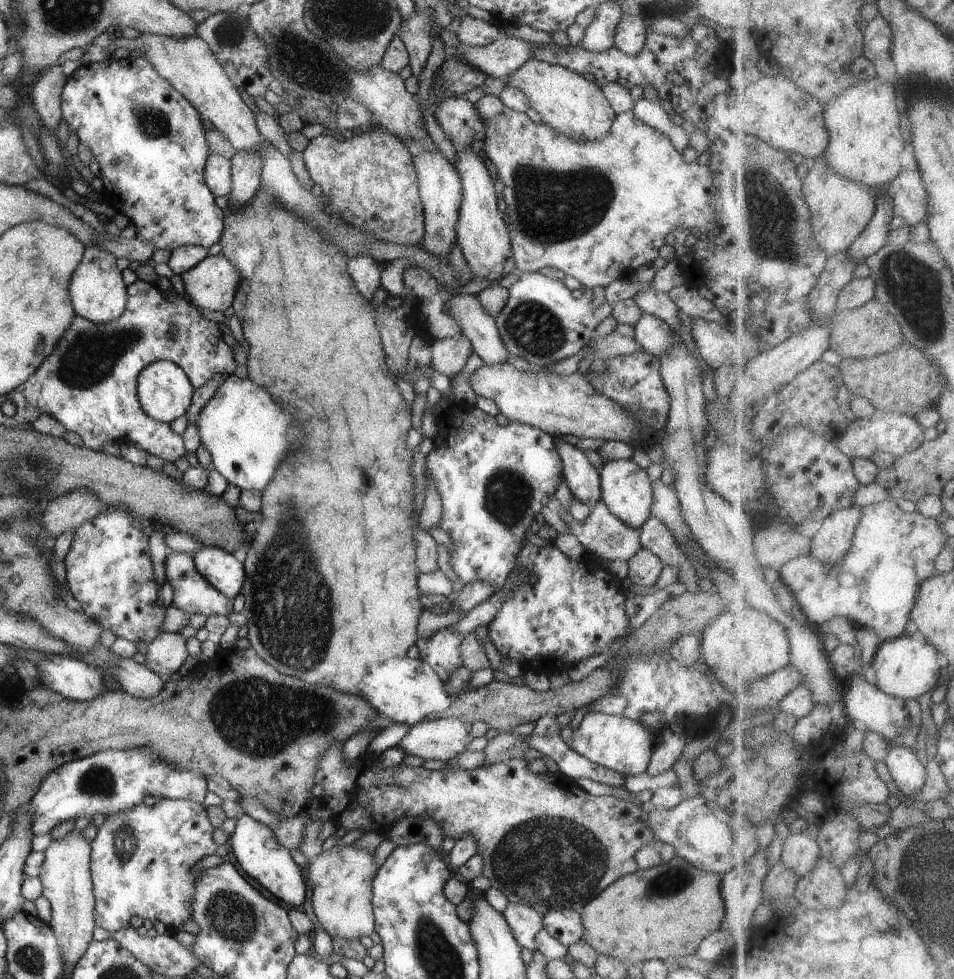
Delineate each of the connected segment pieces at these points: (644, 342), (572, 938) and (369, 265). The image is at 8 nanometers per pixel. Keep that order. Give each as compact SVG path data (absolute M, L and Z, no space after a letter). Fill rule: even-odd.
M643 313L635 324L635 341L651 355L661 359L675 344L675 330L655 316Z
M572 909L546 910L543 914L543 928L567 947L583 938L581 913Z
M352 255L347 258L347 269L353 278L358 292L371 301L374 293L381 287L380 272L376 260L370 255Z

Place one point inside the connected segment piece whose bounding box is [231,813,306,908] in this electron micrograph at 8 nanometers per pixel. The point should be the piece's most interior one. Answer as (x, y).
(258, 852)

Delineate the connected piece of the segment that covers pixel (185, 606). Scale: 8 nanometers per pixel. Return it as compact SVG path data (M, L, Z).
M169 553L165 565L165 578L169 580L174 596L172 605L184 612L204 616L234 612L233 600L216 590L197 570L193 555Z

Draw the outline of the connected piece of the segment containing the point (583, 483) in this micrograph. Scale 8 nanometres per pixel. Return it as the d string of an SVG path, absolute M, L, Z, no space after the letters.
M562 437L553 438L555 449L563 462L563 481L576 500L589 506L600 502L601 478L597 468L576 445L564 441Z

